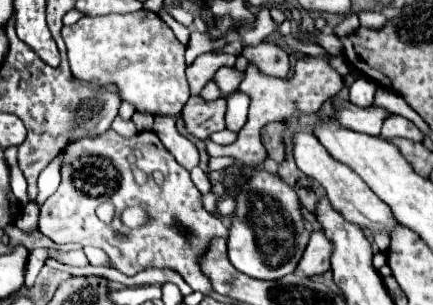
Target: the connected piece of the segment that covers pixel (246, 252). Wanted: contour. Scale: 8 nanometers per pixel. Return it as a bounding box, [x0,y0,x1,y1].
[228,169,310,279]

